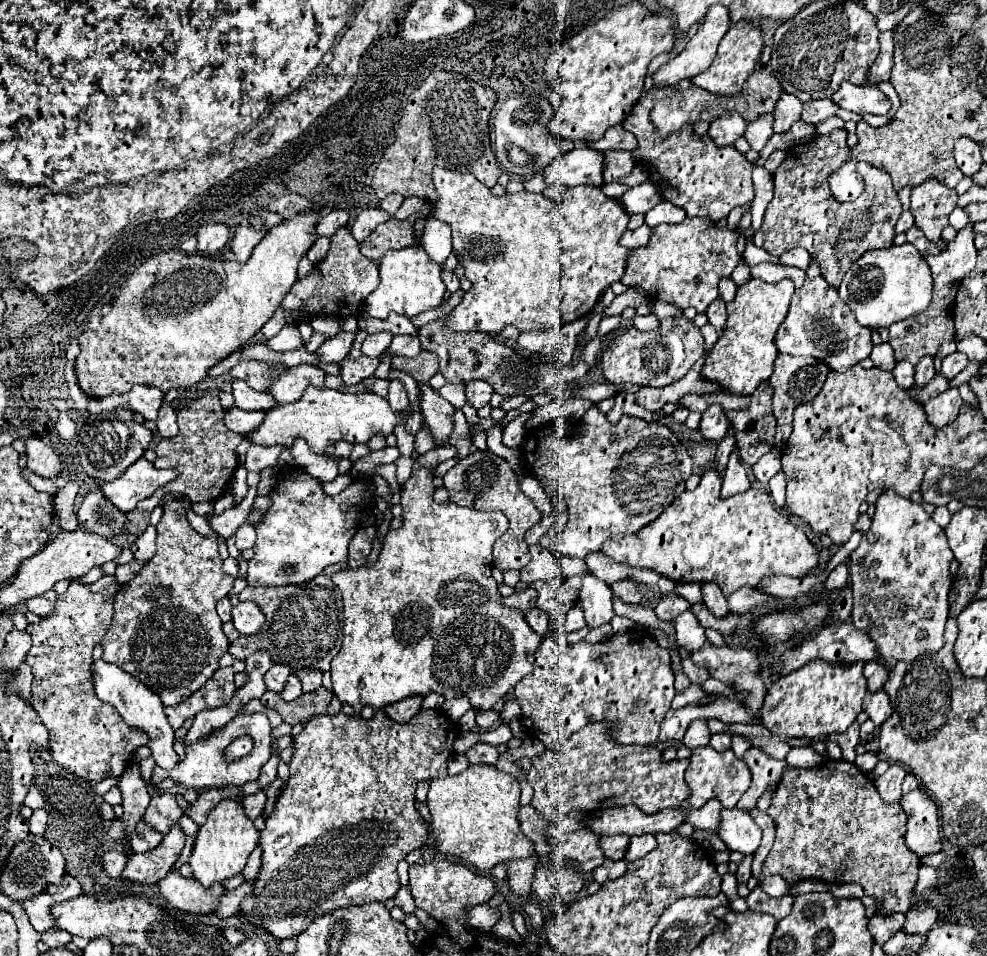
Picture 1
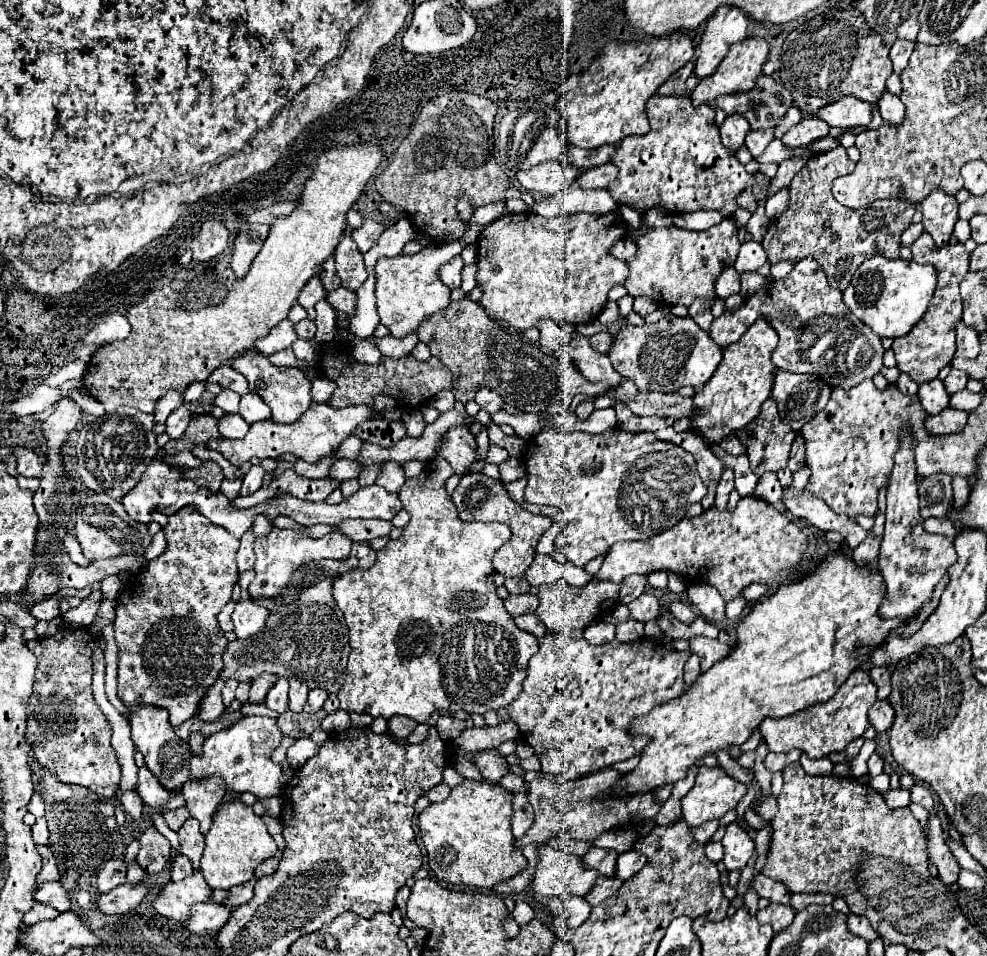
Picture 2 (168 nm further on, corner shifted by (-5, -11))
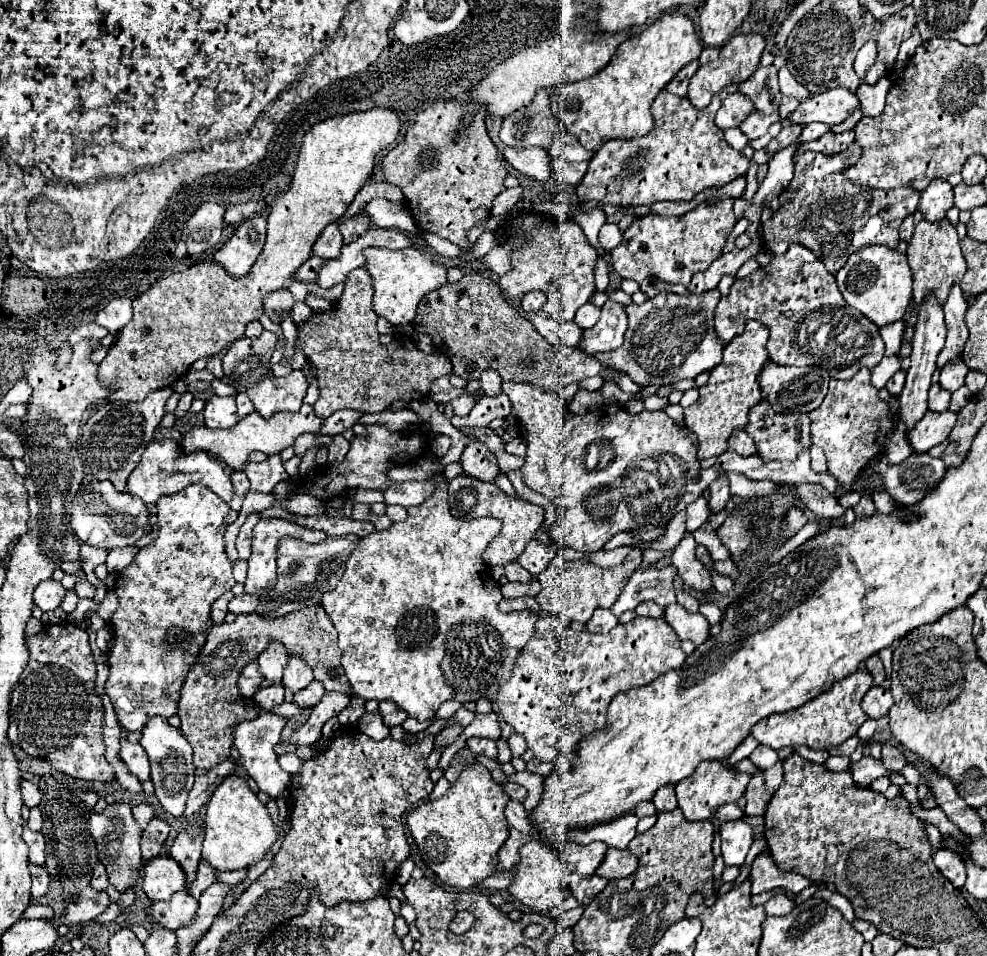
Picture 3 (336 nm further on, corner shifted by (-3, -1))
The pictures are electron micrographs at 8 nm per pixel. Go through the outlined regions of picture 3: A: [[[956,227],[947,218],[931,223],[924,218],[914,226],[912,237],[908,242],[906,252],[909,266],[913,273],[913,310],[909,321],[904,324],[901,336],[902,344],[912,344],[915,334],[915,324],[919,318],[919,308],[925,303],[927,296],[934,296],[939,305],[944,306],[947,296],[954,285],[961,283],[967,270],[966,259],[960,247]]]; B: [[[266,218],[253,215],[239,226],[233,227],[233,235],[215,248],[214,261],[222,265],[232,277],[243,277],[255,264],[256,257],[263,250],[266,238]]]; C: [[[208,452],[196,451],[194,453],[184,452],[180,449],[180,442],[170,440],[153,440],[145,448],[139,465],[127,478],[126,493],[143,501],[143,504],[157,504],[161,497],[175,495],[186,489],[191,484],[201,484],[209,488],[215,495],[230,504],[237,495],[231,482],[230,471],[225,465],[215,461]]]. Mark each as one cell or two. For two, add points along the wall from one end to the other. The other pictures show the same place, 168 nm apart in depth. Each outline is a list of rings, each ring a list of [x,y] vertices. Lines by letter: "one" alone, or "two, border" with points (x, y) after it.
A: one
B: one
C: one

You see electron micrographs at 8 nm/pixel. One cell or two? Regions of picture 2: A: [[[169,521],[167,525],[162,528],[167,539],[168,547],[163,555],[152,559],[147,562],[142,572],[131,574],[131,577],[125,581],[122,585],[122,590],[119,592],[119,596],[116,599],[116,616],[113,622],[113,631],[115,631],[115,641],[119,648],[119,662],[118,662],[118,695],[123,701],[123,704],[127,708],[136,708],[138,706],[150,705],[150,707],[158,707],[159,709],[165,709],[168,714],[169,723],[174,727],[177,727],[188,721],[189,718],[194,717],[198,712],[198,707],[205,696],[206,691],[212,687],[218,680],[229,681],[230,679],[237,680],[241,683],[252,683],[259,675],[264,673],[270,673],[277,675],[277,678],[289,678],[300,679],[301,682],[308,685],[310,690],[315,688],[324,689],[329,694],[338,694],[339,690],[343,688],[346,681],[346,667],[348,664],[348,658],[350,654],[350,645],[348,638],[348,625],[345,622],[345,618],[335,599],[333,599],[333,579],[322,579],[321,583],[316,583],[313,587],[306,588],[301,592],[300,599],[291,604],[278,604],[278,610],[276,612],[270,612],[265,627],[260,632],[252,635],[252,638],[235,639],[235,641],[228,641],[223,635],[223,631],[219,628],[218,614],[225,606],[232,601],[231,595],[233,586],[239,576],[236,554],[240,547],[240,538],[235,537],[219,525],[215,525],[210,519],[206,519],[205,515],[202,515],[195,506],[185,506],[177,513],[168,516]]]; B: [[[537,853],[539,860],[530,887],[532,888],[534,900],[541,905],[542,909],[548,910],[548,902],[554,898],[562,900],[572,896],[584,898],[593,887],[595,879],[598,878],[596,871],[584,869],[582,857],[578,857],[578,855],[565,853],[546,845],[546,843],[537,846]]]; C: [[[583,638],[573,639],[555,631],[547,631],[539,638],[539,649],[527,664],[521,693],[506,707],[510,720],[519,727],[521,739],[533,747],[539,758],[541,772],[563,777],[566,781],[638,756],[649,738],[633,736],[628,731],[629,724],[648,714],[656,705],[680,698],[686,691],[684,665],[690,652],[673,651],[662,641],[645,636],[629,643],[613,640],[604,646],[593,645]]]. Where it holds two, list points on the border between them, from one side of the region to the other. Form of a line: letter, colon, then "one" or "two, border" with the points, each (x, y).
A: two, border (228, 641), (221, 654), (222, 666), (217, 672), (218, 679)
B: one
C: one

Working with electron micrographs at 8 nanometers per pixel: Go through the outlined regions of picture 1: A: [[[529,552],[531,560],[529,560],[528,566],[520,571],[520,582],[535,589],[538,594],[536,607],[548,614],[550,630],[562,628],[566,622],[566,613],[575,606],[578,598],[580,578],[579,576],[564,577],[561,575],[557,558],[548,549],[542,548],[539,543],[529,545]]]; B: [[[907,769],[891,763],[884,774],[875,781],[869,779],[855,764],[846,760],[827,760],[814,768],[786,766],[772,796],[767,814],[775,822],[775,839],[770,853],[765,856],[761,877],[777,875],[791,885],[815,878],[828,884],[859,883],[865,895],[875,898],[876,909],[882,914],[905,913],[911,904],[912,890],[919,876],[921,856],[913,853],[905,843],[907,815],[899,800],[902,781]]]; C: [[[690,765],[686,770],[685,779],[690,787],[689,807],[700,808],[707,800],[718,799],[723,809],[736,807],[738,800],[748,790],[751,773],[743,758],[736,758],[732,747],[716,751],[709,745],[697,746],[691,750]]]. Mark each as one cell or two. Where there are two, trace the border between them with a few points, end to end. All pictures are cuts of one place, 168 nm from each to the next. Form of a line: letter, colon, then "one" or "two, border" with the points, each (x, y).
A: two, border (560, 575), (550, 581), (538, 580), (532, 586)
B: two, border (873, 781), (879, 796), (886, 803), (898, 803)
C: one

